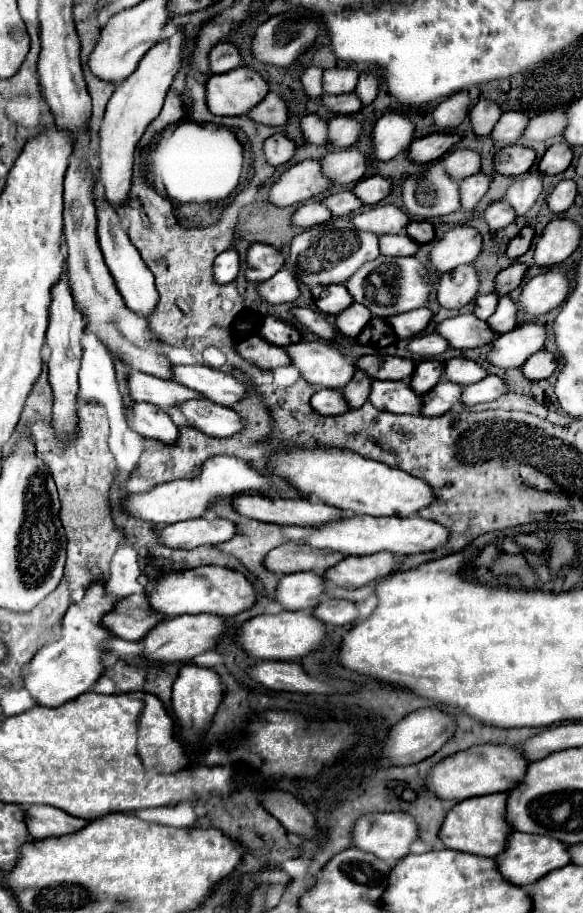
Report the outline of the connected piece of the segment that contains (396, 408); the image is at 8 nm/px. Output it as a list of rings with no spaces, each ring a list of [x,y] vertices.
[[[372,381],[368,401],[390,413],[418,413],[420,397],[412,391],[408,381]]]

